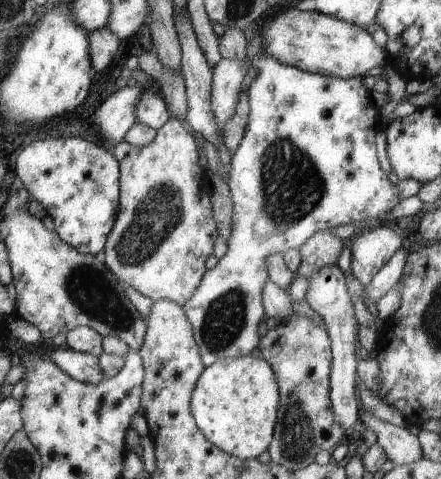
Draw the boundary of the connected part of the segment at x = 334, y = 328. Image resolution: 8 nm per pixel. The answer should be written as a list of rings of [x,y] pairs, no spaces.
[[[336,264],[319,268],[307,280],[309,286],[304,300],[321,316],[332,340],[333,360],[332,376],[329,377],[329,397],[332,399],[333,417],[344,430],[354,431],[359,418],[358,410],[360,410],[360,400],[356,396],[358,361],[354,355],[358,350],[356,342],[359,324],[354,318],[354,306],[346,289],[346,278]]]

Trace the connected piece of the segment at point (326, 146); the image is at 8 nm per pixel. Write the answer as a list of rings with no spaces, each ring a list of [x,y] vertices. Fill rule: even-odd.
[[[261,48],[250,64],[257,70],[256,77],[247,90],[249,95],[249,122],[245,132],[245,136],[237,148],[237,152],[231,156],[230,168],[228,170],[228,178],[226,179],[231,199],[233,202],[232,230],[227,240],[228,250],[222,258],[218,259],[216,266],[207,270],[205,276],[202,277],[201,284],[198,285],[196,292],[190,297],[190,300],[183,304],[184,314],[190,321],[193,328],[194,338],[198,345],[202,362],[209,367],[213,362],[222,359],[237,359],[240,356],[250,355],[250,352],[258,346],[258,326],[260,320],[264,316],[262,308],[262,297],[264,296],[264,288],[268,281],[269,266],[267,258],[274,253],[288,252],[290,249],[300,249],[314,233],[325,231],[327,228],[333,229],[340,225],[350,223],[365,223],[372,221],[371,228],[384,224],[385,216],[402,200],[418,194],[418,190],[422,188],[424,183],[416,179],[399,179],[398,184],[388,182],[387,172],[384,172],[376,160],[376,144],[374,144],[374,136],[379,134],[378,126],[378,110],[374,100],[370,106],[370,92],[364,86],[362,77],[352,77],[349,79],[341,79],[338,77],[330,77],[316,73],[301,71],[297,67],[281,63],[277,58],[268,54],[264,48]]]

